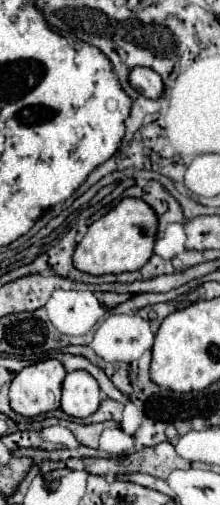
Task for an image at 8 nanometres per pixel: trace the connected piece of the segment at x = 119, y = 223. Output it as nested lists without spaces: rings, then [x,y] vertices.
[[[124,197],[114,209],[110,209],[104,217],[88,227],[88,233],[74,251],[74,267],[92,275],[136,271],[154,255],[156,235],[156,211],[146,201],[140,201],[136,197]]]

